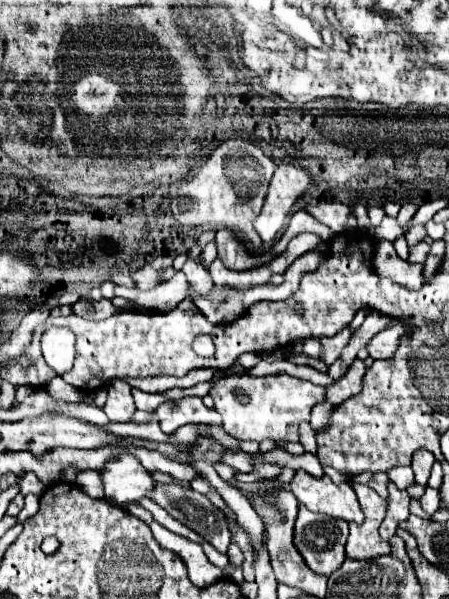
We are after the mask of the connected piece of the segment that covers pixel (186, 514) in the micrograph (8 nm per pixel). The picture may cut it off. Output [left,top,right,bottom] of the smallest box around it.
[148,482,230,554]

